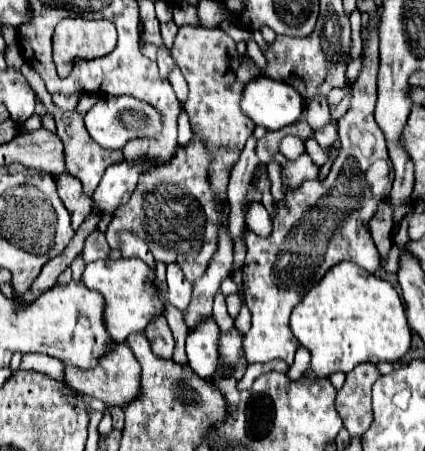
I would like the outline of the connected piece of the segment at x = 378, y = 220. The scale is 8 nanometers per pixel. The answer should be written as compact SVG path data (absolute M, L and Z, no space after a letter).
M382 201L378 205L376 215L368 223L368 229L370 229L372 237L374 237L374 243L376 243L378 251L380 251L380 257L386 261L388 253L392 249L392 211L390 211L386 201Z

